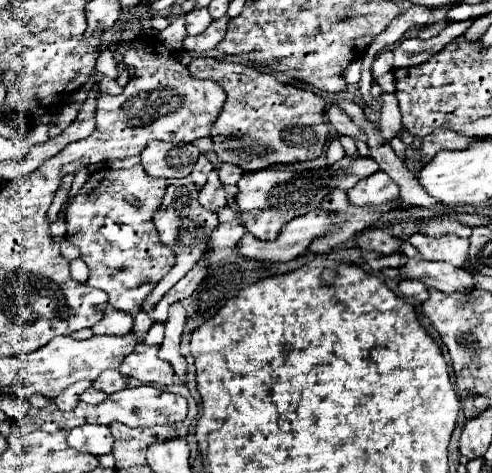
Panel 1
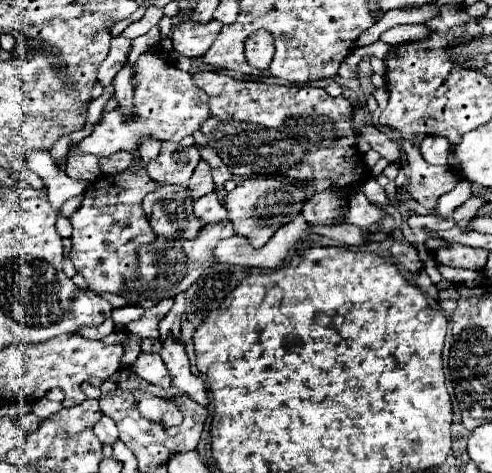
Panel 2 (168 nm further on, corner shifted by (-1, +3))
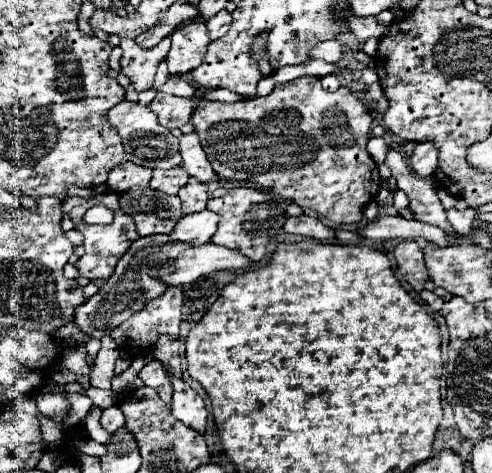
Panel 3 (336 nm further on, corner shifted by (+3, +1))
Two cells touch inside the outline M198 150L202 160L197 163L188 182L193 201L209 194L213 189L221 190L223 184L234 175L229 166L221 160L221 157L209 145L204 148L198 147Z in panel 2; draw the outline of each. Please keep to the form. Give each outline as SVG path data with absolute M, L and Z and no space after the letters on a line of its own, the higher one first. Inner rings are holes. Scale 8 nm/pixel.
M209 145L204 148L198 147L200 156L203 161L207 162L212 169L212 178L215 184L216 190L221 190L225 182L231 179L232 174L229 166L221 160L221 157L218 156L217 152L214 152L213 148L210 148Z
M200 160L188 182L190 196L193 201L216 189L212 178L212 169L207 162Z

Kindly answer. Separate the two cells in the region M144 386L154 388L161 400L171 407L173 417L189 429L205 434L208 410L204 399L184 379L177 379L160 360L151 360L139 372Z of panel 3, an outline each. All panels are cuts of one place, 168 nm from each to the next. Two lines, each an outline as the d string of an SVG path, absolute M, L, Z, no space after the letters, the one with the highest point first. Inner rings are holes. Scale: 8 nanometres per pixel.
M151 360L141 369L139 378L143 381L144 386L154 388L167 406L172 406L173 386L168 371L160 360Z
M168 373L173 386L171 411L173 417L183 422L189 429L205 434L208 410L204 399L184 379L177 379Z

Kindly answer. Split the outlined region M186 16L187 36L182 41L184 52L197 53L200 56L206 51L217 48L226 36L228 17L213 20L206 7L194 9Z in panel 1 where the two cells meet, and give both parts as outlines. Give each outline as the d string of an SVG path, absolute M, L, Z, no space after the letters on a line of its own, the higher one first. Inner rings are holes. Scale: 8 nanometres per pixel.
M206 7L194 9L190 11L186 16L186 31L190 36L200 35L205 29L213 23L213 17Z
M222 17L213 20L213 23L210 23L207 29L200 35L187 35L184 37L182 41L184 52L191 51L200 56L202 53L206 53L206 51L217 48L218 44L226 36L226 23L228 23L228 17Z

